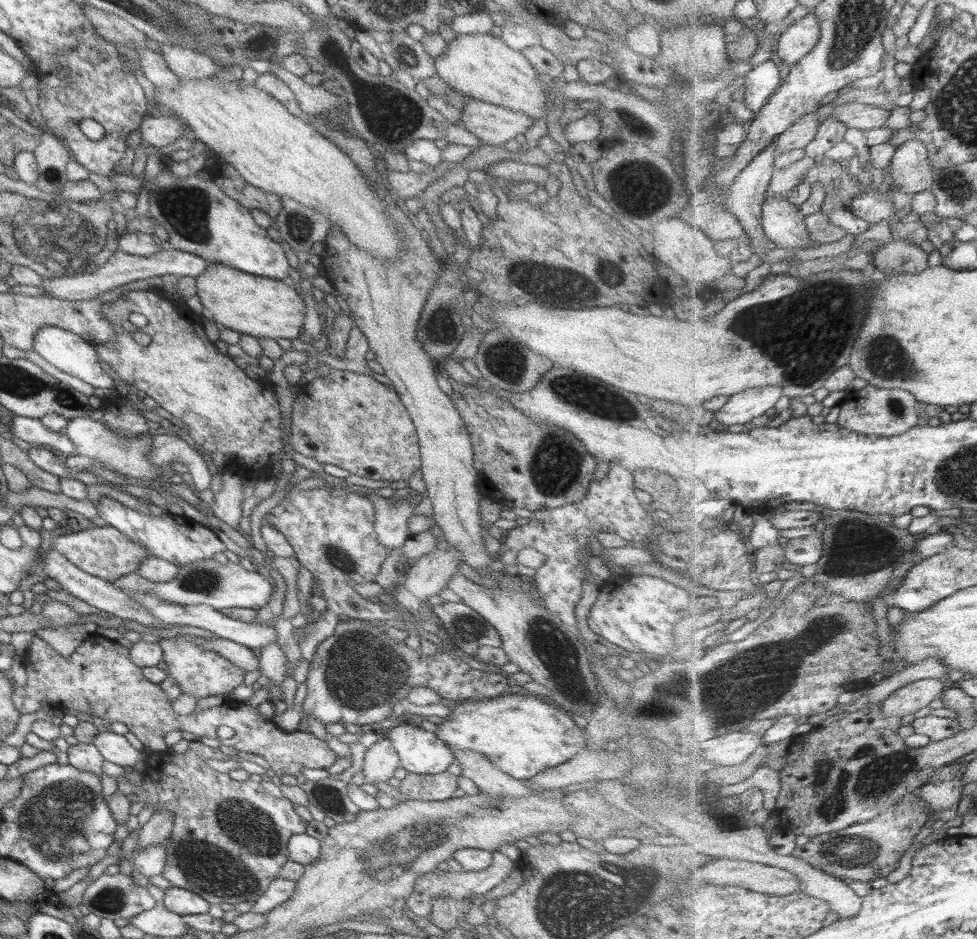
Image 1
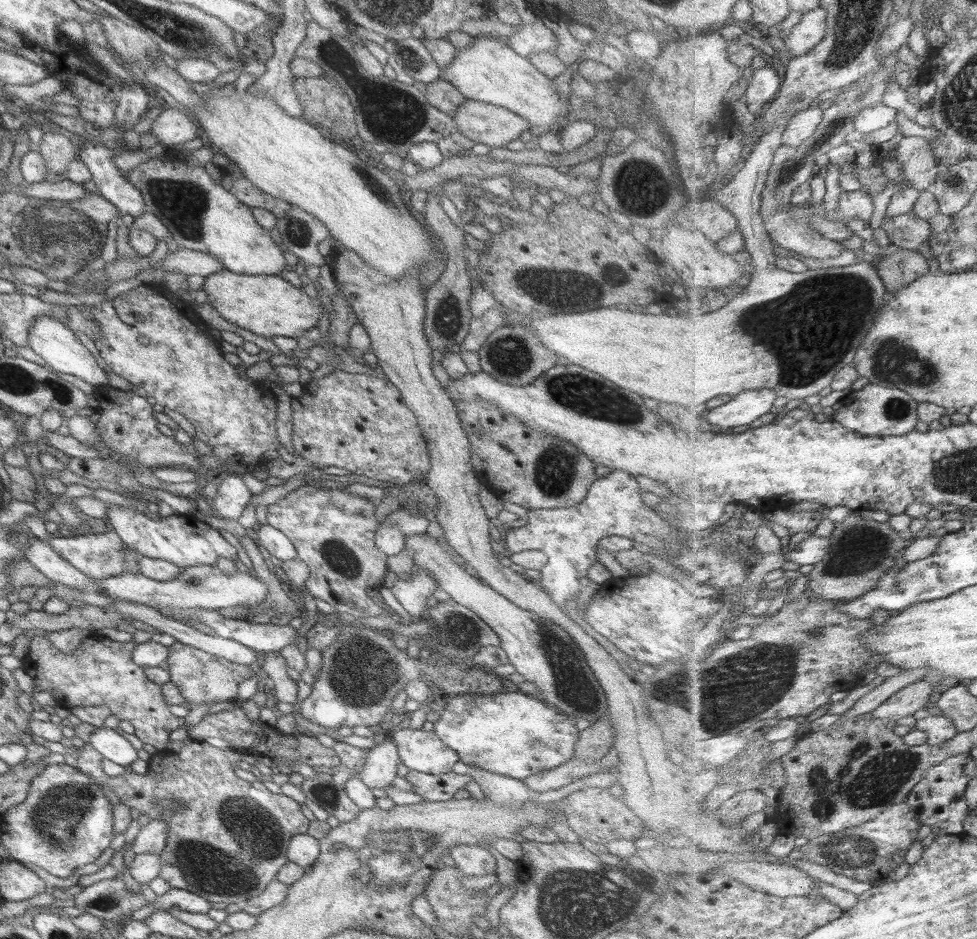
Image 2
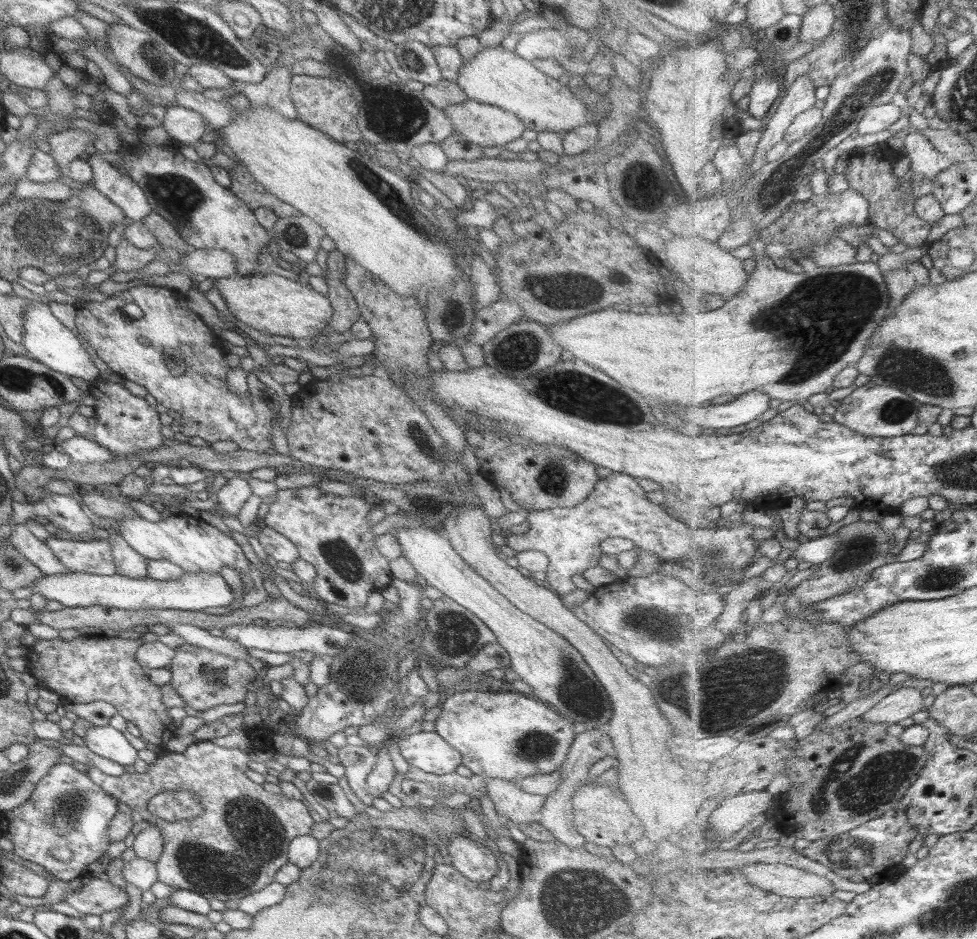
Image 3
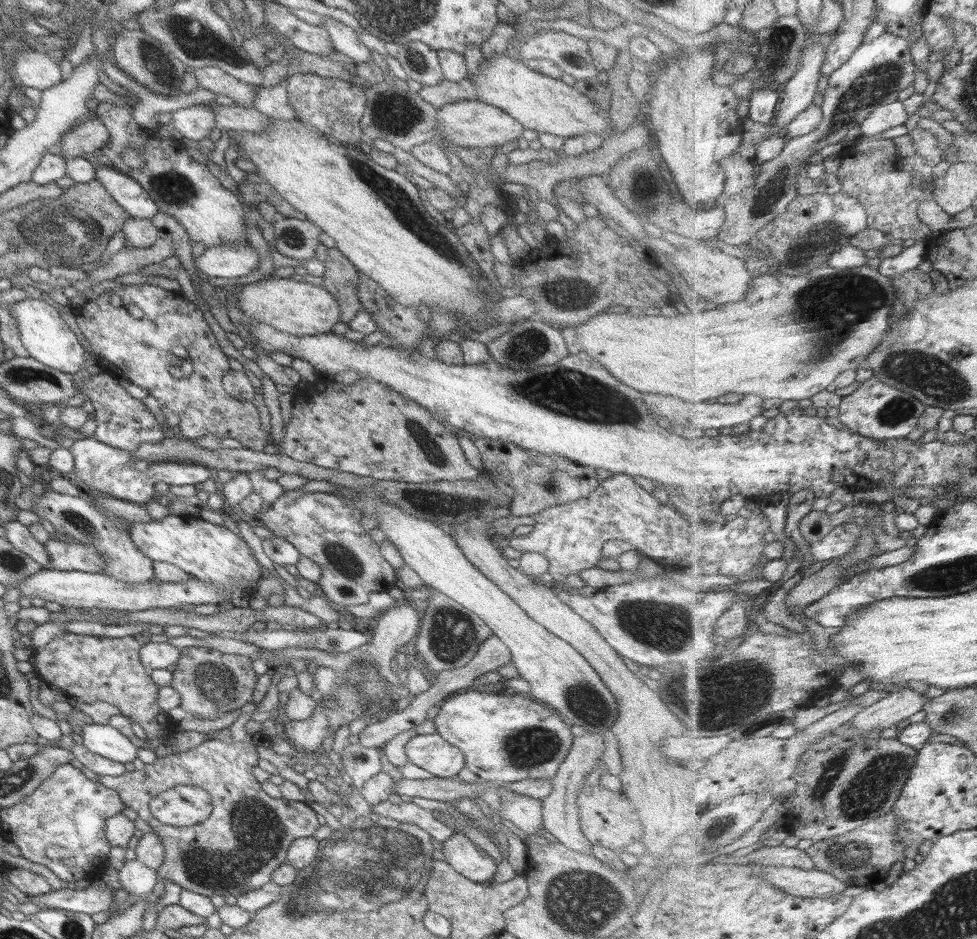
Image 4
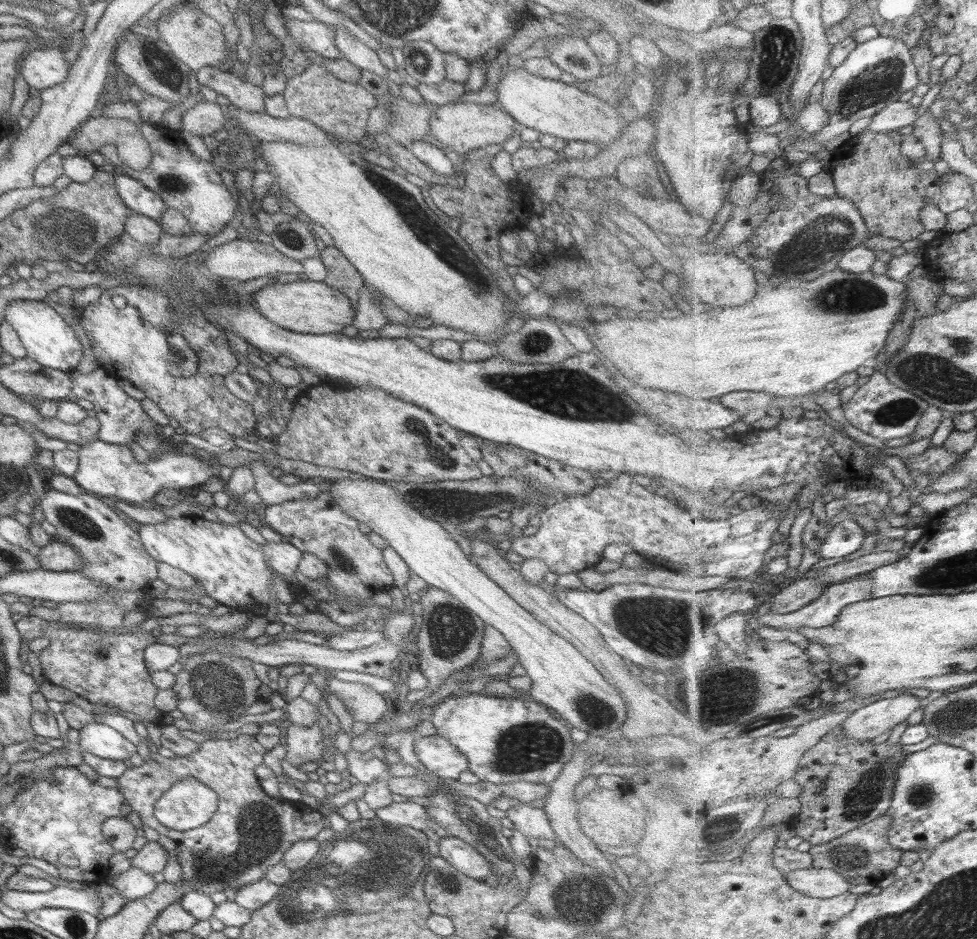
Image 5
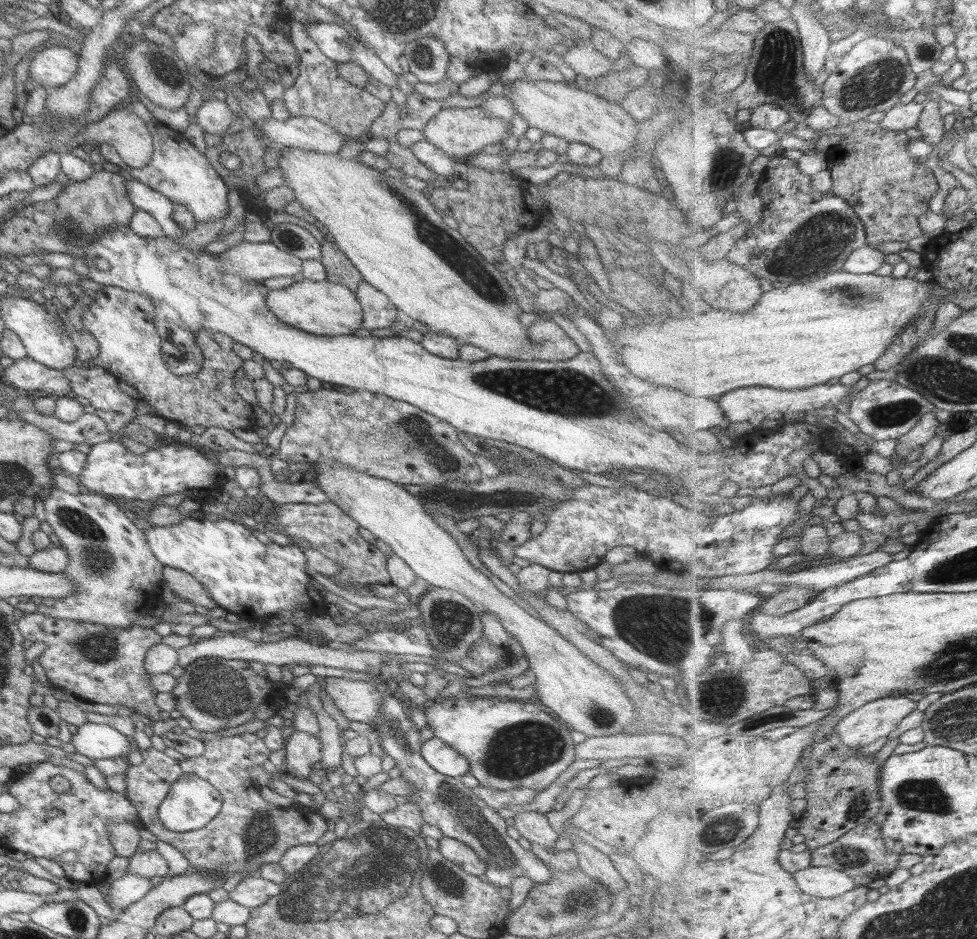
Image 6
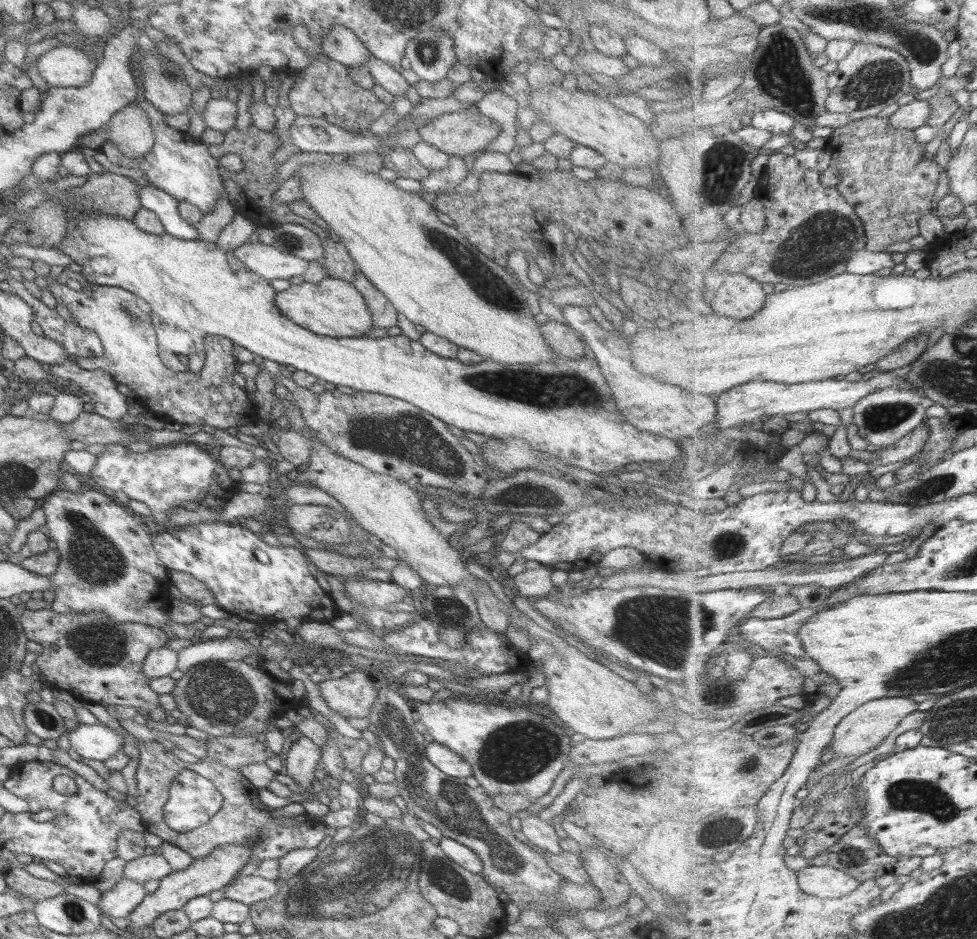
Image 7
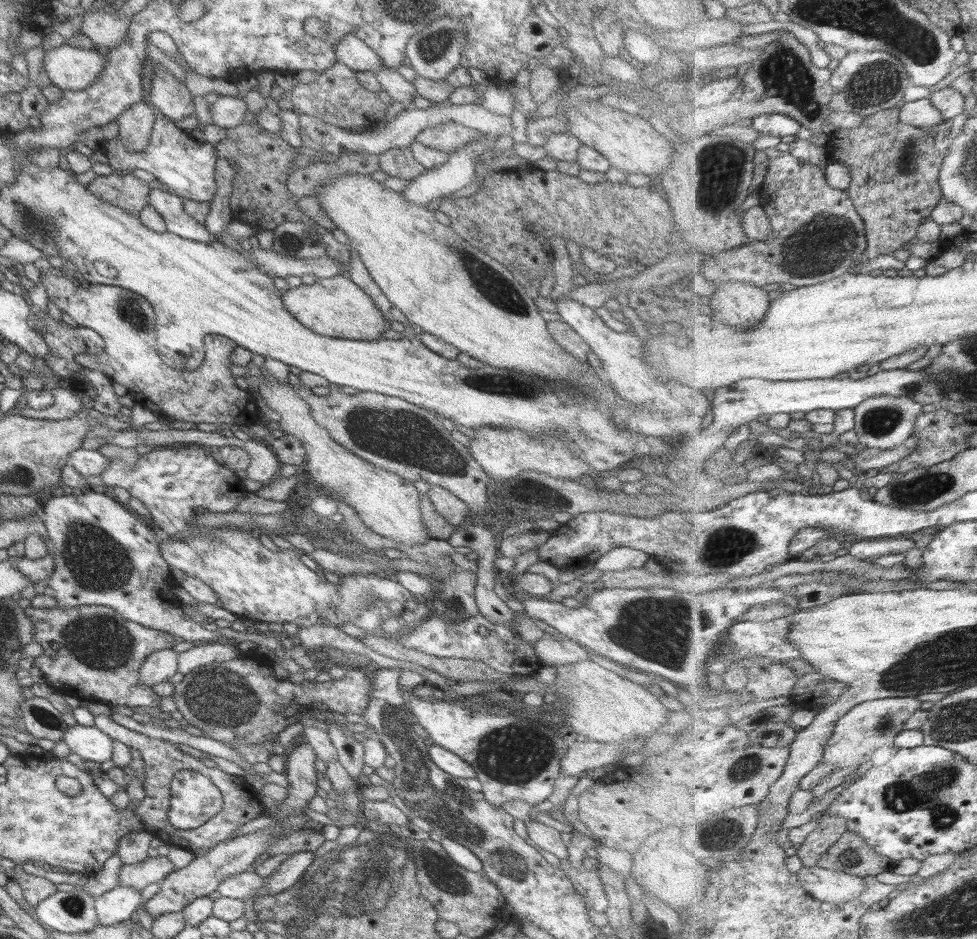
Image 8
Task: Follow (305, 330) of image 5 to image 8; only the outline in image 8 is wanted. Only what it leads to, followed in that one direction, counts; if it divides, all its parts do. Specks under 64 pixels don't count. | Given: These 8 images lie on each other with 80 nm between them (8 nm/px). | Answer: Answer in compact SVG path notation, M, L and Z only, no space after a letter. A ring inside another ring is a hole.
M343 274L316 279L309 286L301 284L285 289L281 293L281 300L285 310L297 322L324 337L376 341L389 328L374 300Z

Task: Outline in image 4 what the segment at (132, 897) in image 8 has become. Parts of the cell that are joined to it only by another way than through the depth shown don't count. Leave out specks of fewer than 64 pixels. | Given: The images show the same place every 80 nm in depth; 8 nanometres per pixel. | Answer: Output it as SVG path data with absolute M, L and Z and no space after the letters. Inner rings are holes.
M137 859L125 861L117 875L119 888L129 895L149 896L153 886L158 882L156 871L141 865Z

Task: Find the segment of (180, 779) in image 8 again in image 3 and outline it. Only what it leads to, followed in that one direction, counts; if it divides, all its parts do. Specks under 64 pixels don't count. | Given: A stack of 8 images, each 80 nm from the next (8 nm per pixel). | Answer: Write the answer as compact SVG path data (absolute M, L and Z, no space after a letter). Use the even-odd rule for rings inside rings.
M173 791L152 796L146 809L165 822L189 821L202 813L200 798L187 791Z

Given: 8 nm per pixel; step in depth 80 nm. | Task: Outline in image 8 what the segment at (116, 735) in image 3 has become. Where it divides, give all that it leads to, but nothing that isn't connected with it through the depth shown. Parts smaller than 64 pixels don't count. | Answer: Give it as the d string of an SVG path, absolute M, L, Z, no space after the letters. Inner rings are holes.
M93 725L67 727L61 740L67 744L71 754L77 754L83 760L101 763L110 759L112 740Z

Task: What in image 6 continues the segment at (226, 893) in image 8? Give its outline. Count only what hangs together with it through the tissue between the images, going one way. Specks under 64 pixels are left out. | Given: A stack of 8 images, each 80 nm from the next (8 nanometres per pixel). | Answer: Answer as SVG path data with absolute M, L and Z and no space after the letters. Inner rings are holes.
M258 876L243 878L231 892L228 893L228 900L245 906L251 910L255 906L260 906L269 898L279 893L279 885L267 880L262 880Z

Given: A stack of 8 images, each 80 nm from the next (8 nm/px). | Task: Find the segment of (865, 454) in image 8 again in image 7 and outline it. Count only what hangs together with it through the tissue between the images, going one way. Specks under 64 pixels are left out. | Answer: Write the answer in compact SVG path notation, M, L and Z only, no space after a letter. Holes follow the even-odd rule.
M923 422L918 429L911 432L906 438L896 442L892 446L874 452L875 458L873 458L873 465L869 465L869 467L893 464L914 458L927 446L929 436L931 436L929 425Z

